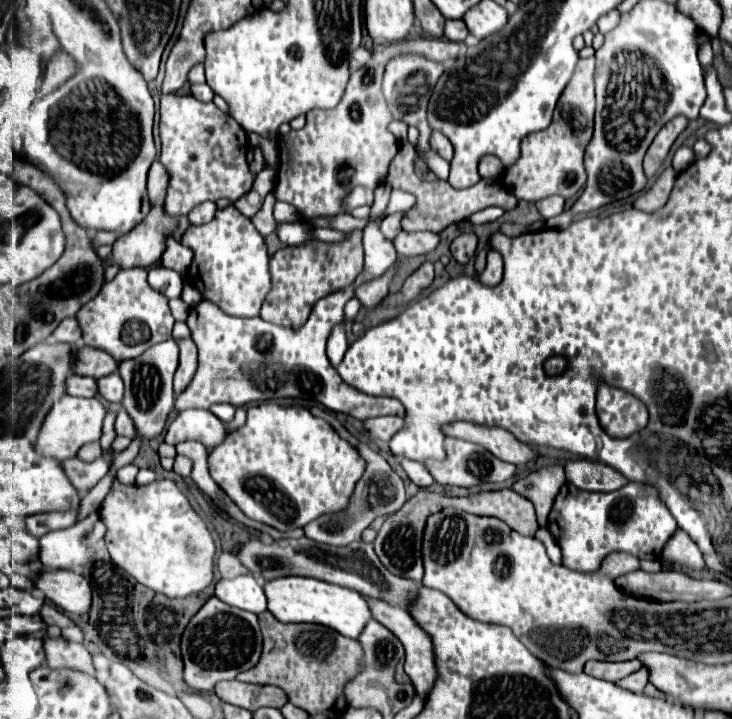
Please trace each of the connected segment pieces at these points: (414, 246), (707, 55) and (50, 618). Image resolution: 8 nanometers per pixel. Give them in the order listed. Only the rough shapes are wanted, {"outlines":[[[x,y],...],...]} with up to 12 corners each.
{"outlines":[[[401,232],[393,244],[403,256],[433,252],[441,236]],[[701,30],[707,40],[699,48],[701,64],[713,62],[713,50],[711,50],[711,36],[709,32]],[[43,606],[43,620],[51,626],[69,628],[75,622],[57,608]]]}

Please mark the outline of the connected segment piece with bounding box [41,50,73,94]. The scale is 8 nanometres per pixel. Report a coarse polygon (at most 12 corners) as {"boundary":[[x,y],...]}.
{"boundary":[[57,52],[47,64],[41,92],[49,94],[73,74],[73,60]]}

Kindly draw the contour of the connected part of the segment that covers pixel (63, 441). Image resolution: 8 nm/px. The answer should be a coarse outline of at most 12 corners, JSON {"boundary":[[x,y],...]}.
{"boundary":[[63,396],[47,414],[37,448],[67,460],[101,438],[97,398]]}

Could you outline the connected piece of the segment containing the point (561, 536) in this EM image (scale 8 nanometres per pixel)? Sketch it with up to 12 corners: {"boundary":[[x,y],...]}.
{"boundary":[[657,488],[559,490],[549,532],[563,566],[611,552],[659,560],[675,518]]}

